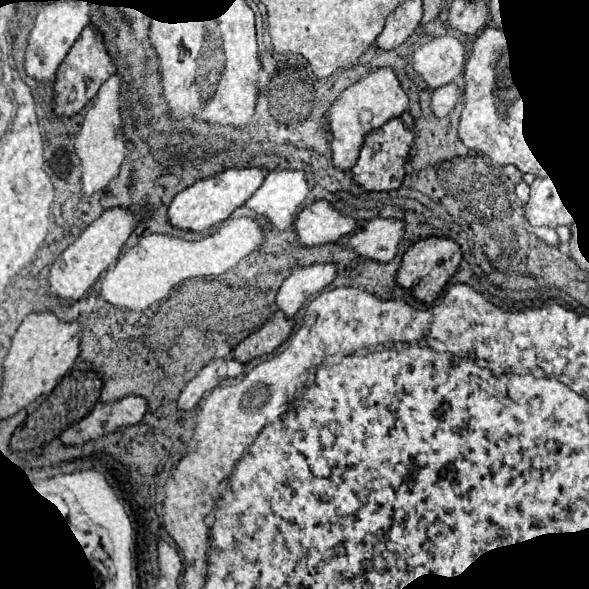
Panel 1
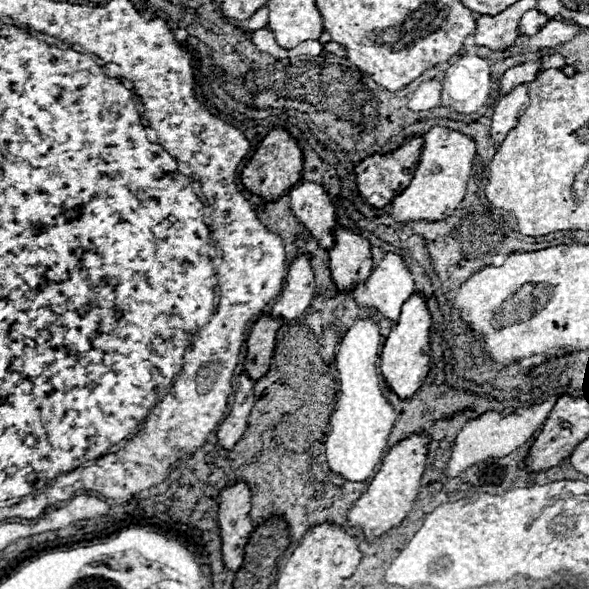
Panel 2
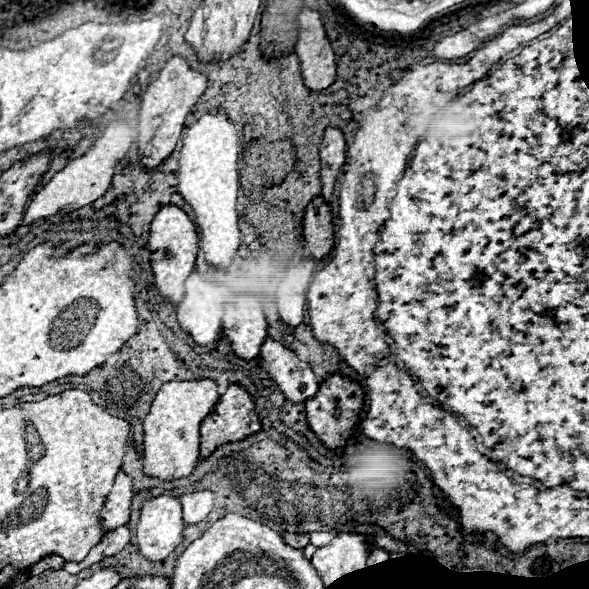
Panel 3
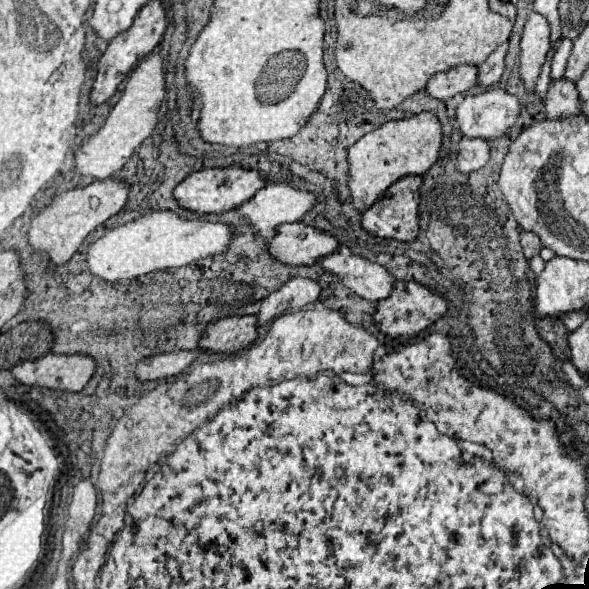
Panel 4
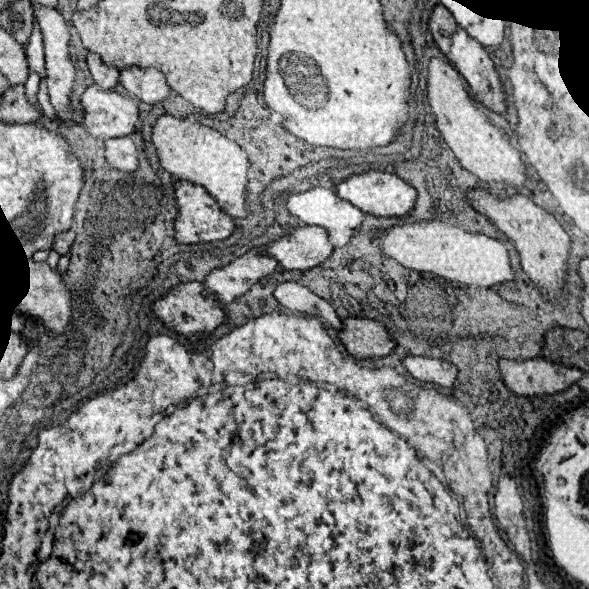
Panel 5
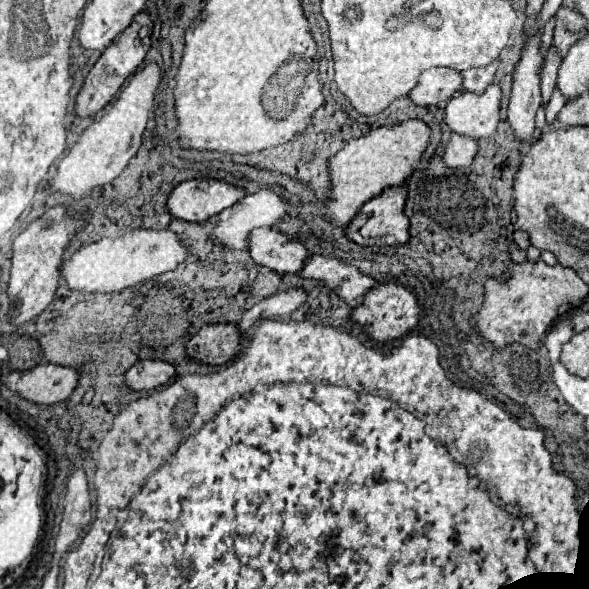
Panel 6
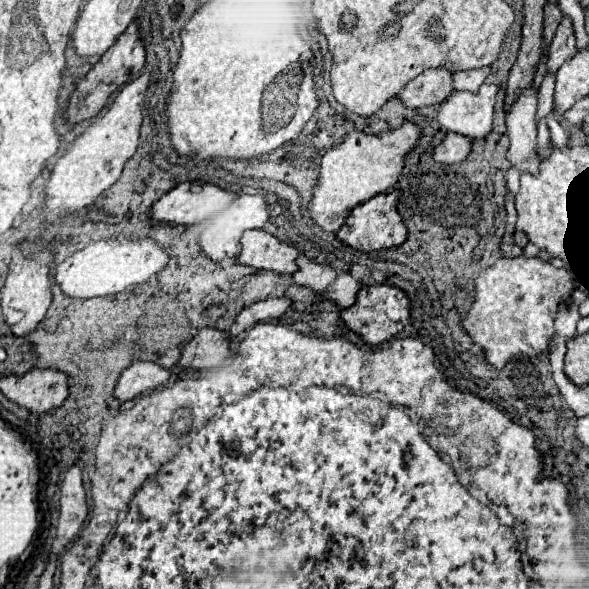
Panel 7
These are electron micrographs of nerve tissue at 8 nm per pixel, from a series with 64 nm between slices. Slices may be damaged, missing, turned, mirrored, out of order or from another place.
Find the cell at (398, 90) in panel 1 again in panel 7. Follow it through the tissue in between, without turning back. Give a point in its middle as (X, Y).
(367, 165)

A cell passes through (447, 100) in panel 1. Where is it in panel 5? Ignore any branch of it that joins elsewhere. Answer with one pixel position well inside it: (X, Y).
(121, 154)

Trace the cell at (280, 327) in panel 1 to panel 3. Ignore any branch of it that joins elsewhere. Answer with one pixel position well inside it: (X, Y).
(318, 230)

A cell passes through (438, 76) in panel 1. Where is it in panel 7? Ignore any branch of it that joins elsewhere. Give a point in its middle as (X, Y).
(471, 114)

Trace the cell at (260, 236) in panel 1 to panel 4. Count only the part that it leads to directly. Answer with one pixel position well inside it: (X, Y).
(162, 240)

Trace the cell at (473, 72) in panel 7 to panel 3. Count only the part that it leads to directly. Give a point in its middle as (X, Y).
(113, 543)

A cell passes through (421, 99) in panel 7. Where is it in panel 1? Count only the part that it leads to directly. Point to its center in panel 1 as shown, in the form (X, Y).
(402, 22)

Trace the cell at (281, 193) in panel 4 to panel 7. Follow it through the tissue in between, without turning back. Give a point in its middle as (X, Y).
(220, 241)

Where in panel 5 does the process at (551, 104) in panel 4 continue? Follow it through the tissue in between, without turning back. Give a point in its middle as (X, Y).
(14, 108)

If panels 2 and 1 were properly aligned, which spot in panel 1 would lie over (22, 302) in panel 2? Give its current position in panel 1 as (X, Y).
(379, 553)

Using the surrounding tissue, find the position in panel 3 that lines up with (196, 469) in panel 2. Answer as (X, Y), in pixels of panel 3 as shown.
(358, 106)

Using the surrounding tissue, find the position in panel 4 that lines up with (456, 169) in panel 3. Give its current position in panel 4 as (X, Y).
(207, 480)

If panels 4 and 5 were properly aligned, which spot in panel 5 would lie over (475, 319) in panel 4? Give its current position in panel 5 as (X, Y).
(113, 319)

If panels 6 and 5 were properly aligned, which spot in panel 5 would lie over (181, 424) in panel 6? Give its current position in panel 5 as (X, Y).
(407, 424)

